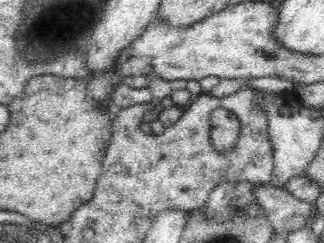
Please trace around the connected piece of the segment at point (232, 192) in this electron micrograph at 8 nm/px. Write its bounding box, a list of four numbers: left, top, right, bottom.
[187,181,263,224]

